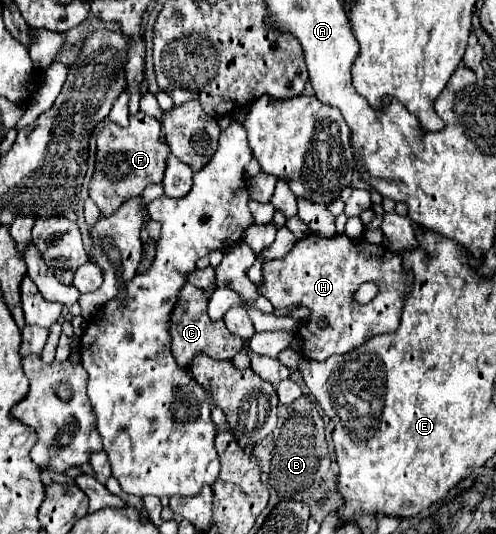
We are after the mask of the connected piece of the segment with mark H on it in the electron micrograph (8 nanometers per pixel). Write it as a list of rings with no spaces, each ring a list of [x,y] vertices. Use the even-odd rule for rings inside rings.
[[[309,234],[297,240],[285,258],[265,262],[263,276],[265,284],[259,288],[259,294],[263,294],[273,308],[305,306],[311,310],[311,322],[297,328],[297,338],[303,342],[301,356],[317,362],[333,354],[345,354],[371,336],[395,332],[399,328],[403,300],[411,290],[411,276],[403,272],[403,256],[347,236],[323,238]],[[363,282],[377,286],[377,296],[369,304],[355,302],[355,292]],[[323,316],[329,320],[329,326],[317,328]]]

